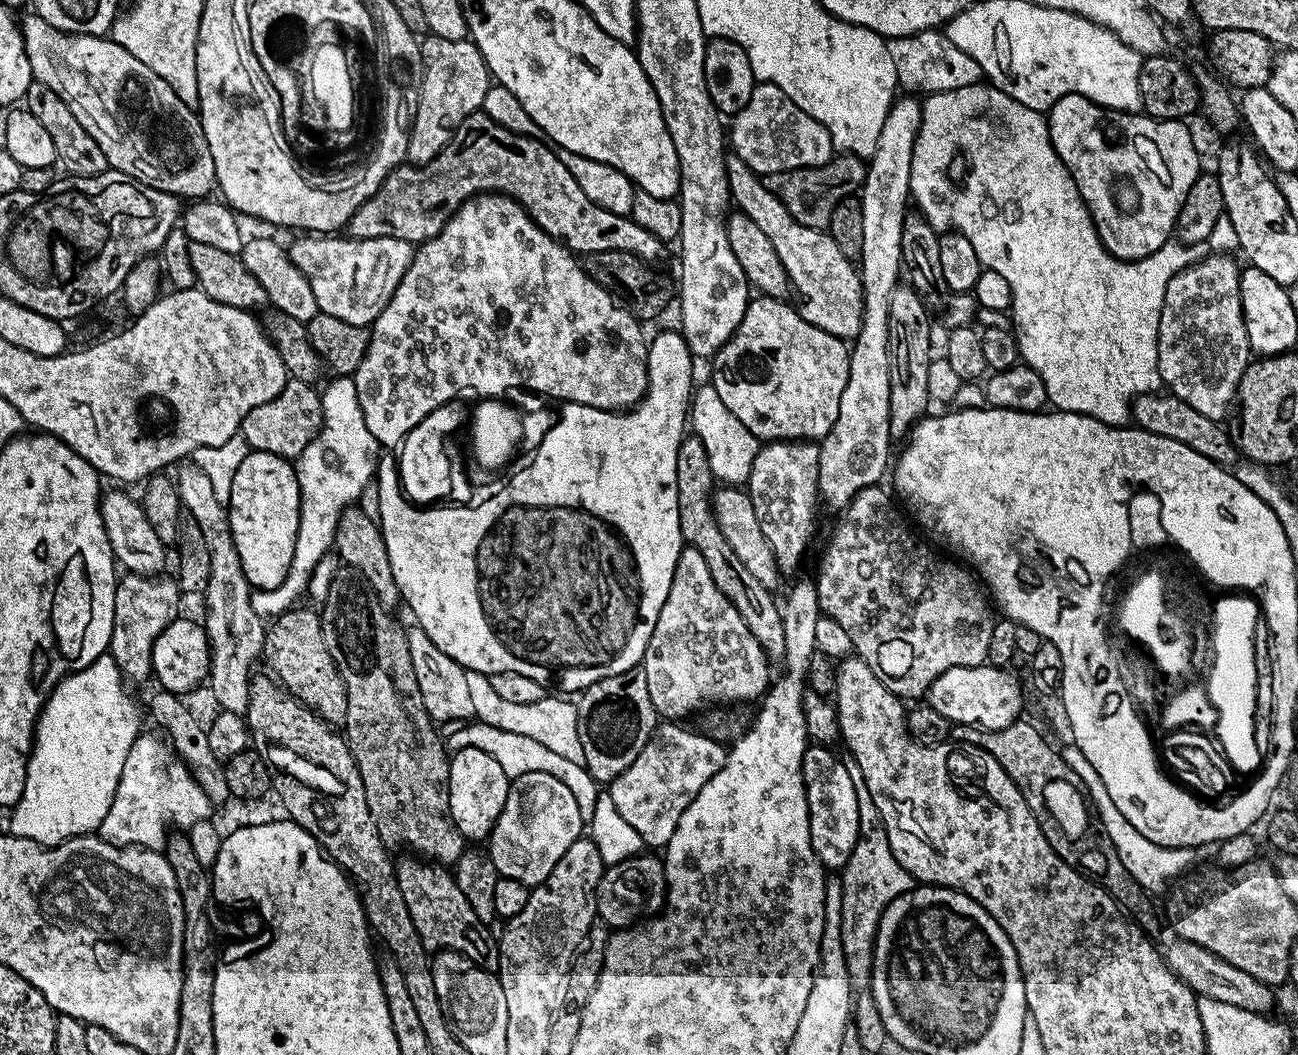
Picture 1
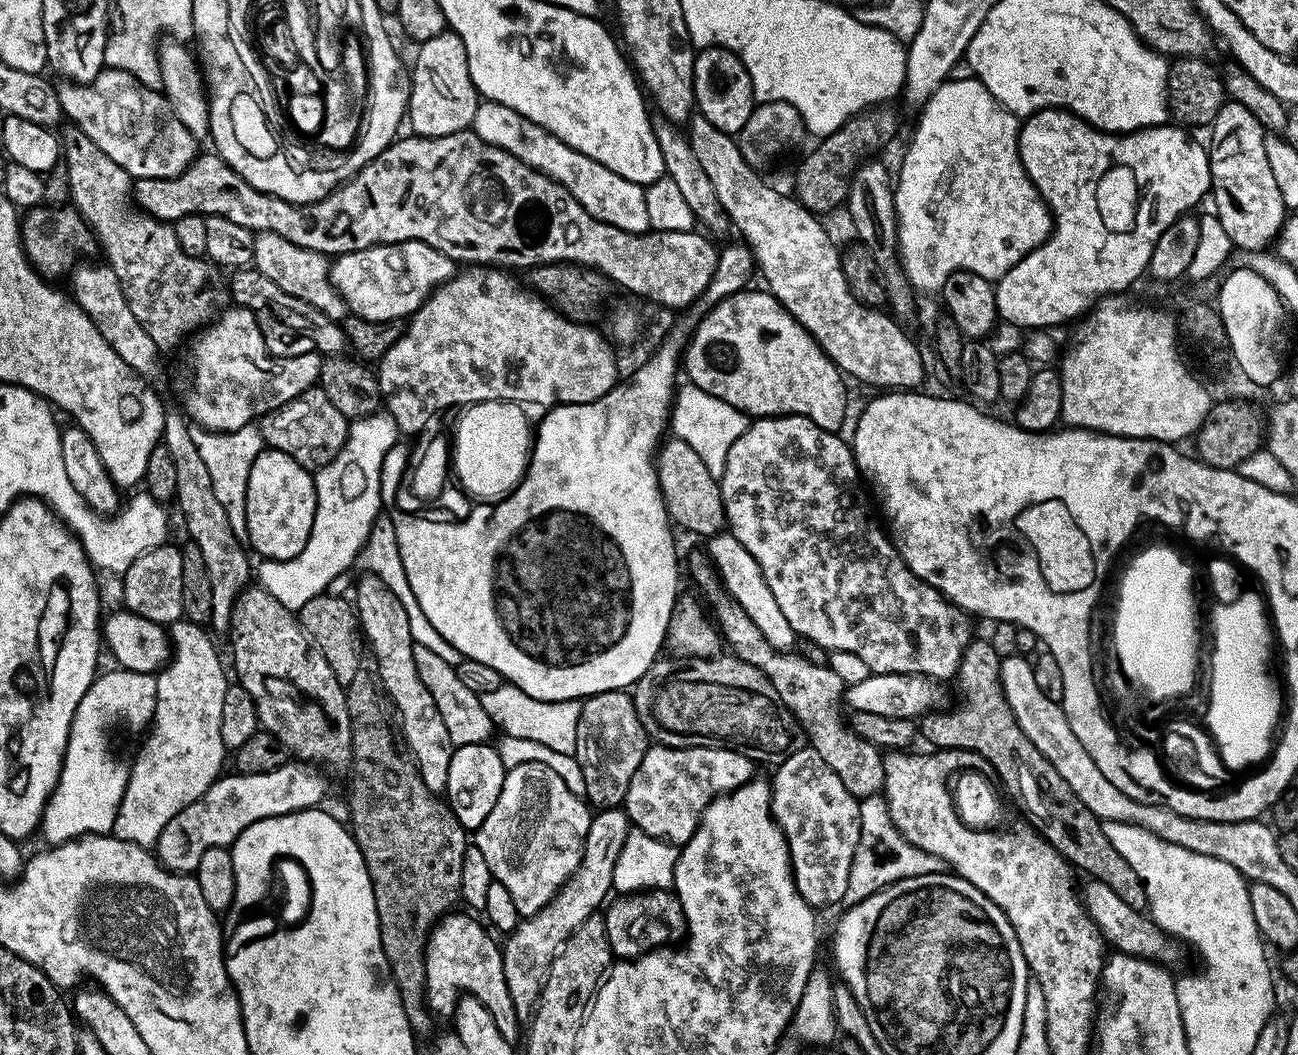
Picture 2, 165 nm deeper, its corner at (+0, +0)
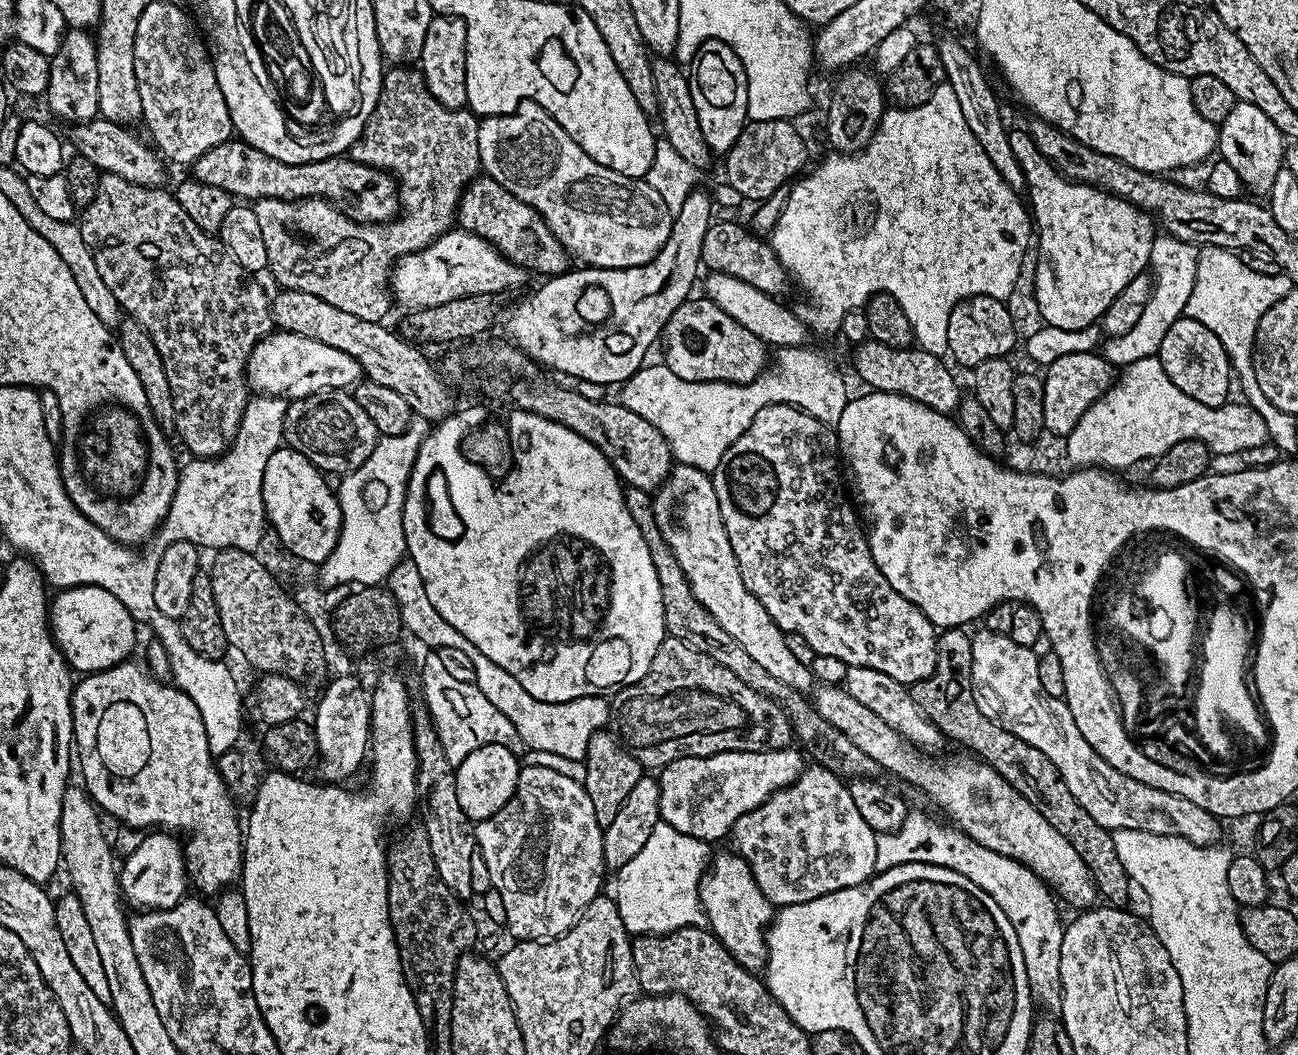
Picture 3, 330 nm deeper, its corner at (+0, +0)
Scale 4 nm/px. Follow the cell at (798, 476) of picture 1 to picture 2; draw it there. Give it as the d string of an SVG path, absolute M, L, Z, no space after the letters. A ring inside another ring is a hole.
M766 416L753 419L742 434L742 438L738 438L734 446L730 446L726 454L724 472L718 478L724 503L724 518L730 534L738 538L738 542L742 542L742 546L746 546L746 550L750 550L750 554L758 562L762 570L762 578L766 578L766 586L770 586L770 594L774 594L774 602L778 602L782 614L786 614L786 622L790 622L797 637L810 638L818 642L818 646L832 652L854 654L862 658L862 662L866 662L866 666L873 673L900 672L903 676L930 676L937 682L951 681L956 671L960 669L960 659L966 646L974 638L971 624L973 621L969 613L963 612L957 604L945 600L943 594L934 590L934 586L922 582L922 578L918 578L908 569L906 562L900 556L900 551L890 539L889 533L882 527L878 516L876 521L876 516L868 505L868 496L860 489L861 474L860 469L856 467L856 457L852 454L849 441L845 437L843 440L842 437L843 435L835 432L822 430L822 426L818 426L805 416Z

